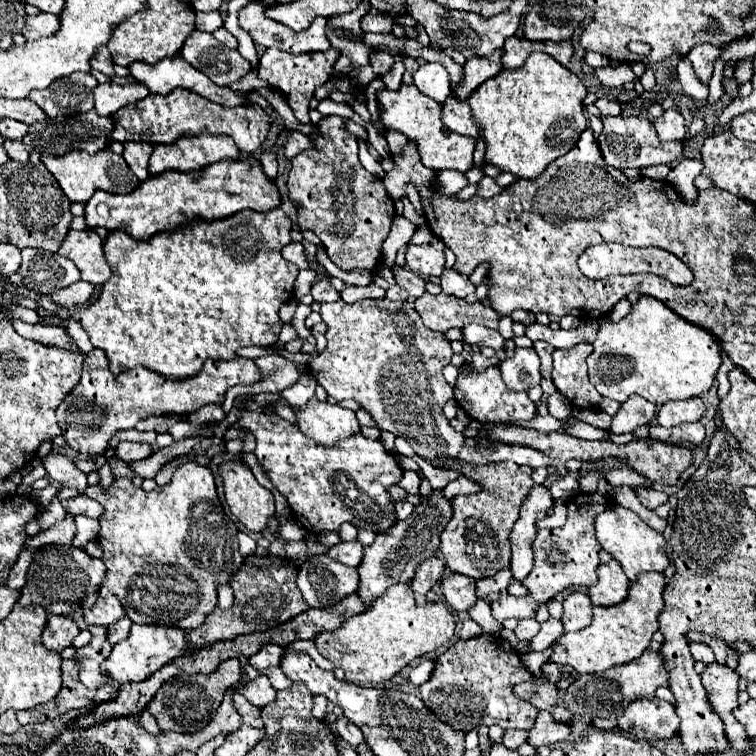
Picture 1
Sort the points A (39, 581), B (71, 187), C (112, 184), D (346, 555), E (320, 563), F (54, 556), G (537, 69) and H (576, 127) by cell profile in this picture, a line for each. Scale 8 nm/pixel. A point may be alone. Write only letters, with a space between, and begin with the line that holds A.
A F
B C
D
E
G H

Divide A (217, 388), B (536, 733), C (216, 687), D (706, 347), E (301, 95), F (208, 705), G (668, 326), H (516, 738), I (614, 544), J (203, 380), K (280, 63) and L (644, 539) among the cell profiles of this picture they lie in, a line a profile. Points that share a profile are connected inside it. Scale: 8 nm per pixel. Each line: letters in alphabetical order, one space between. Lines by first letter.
A J
B
C F
D G
E K
H
I L

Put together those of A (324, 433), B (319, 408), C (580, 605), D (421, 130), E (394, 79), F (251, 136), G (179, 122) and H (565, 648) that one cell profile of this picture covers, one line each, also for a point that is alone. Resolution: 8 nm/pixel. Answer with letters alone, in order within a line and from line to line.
A B
C
D
E
F G
H

